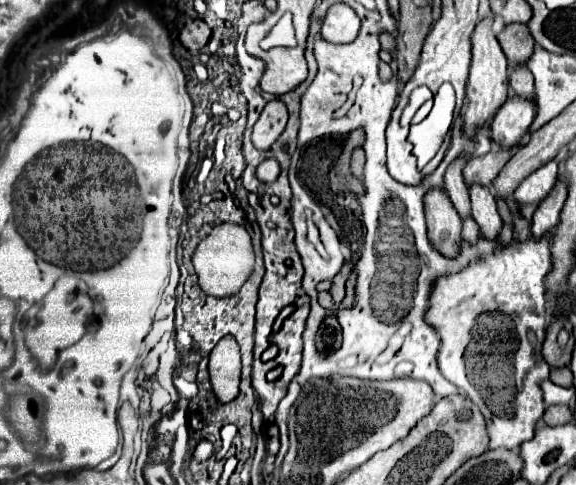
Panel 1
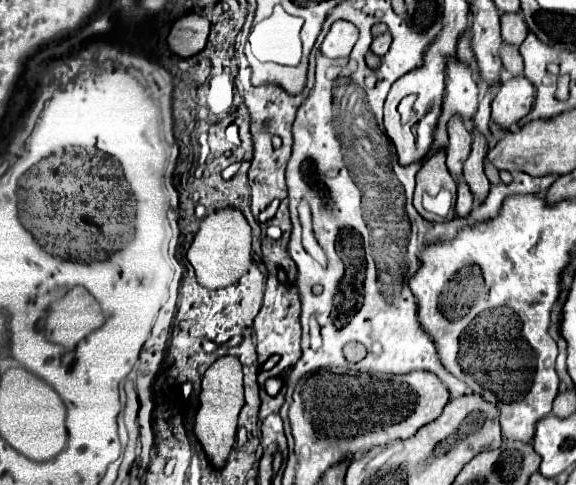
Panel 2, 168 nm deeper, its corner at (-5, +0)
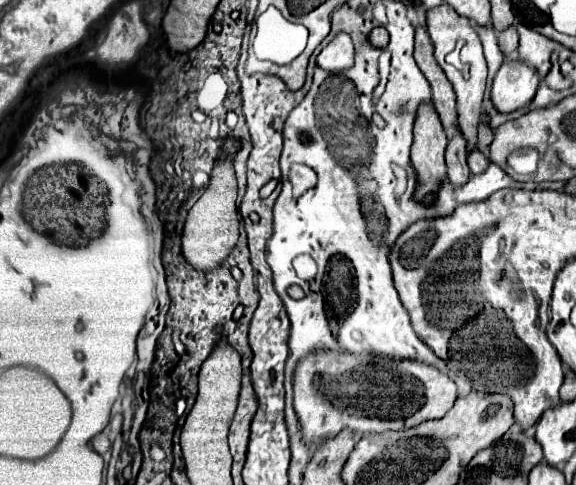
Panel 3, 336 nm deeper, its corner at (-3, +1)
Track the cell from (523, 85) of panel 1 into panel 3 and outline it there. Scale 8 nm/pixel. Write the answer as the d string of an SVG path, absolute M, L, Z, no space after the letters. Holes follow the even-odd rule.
M514 27L502 31L498 35L498 43L500 43L500 51L506 55L506 57L516 57L516 49L518 49L518 33Z

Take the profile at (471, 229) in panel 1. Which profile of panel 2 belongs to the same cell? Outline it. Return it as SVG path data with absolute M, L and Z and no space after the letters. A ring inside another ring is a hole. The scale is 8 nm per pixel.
M458 180L458 198L456 198L456 214L458 216L466 216L466 212L470 212L470 208L474 206L474 196L468 188L468 184L464 180Z

